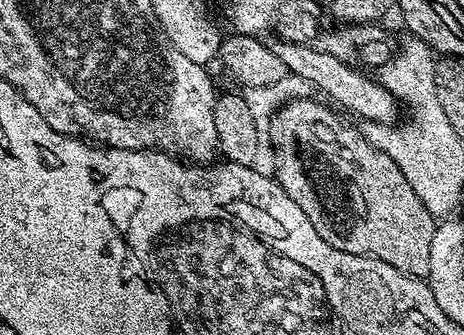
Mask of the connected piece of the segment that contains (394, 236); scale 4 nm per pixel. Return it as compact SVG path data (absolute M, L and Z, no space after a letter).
M298 98L288 102L276 114L275 120L272 122L272 124L274 123L273 149L277 152L277 173L275 172L277 184L283 187L283 191L287 191L287 195L291 199L295 199L295 203L299 203L299 211L303 211L303 215L307 215L307 219L311 219L311 227L315 227L315 231L319 231L319 235L323 235L323 239L327 239L327 243L331 243L331 247L335 247L339 251L347 251L351 255L374 257L395 267L400 273L406 273L409 277L428 278L431 271L431 235L435 235L437 230L433 213L427 211L427 207L423 207L423 199L419 199L419 195L415 195L411 183L407 183L407 175L403 175L403 171L399 171L399 167L393 159L383 151L376 149L365 138L365 134L360 128L356 129L355 126L341 121L340 115L342 116L342 114L340 112L332 113L328 109L328 107L330 108L328 104L320 105L319 102L313 100Z

